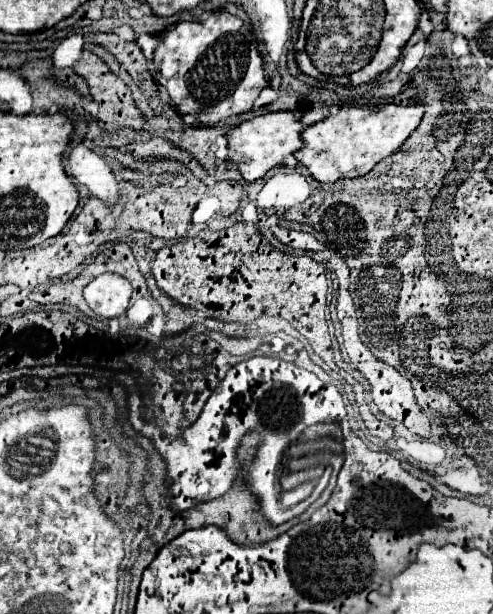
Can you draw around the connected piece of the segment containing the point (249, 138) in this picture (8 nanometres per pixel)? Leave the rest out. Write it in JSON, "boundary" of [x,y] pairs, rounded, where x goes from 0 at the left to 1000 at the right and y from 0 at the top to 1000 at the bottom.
{"boundary":[[[552,181],[515,191],[507,197],[491,197],[487,204],[479,204],[471,213],[458,217],[467,259],[483,269],[483,279],[499,295],[531,292],[552,272],[568,269],[572,259],[580,259],[588,249],[600,249],[617,239],[609,226],[613,210],[617,200],[596,187],[596,181]]]}

